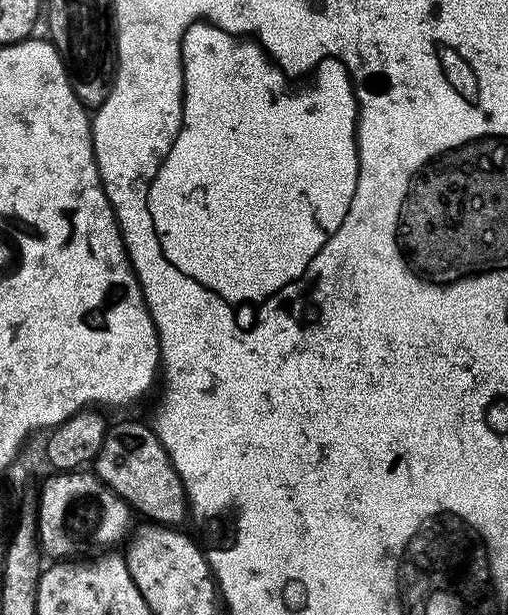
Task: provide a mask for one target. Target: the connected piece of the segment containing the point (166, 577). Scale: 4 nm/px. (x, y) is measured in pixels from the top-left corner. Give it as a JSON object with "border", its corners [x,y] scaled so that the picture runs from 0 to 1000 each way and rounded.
{"border":[[[307,850],[280,852],[260,862],[244,888],[248,893],[242,893],[250,928],[258,928],[258,941],[266,941],[274,966],[388,964],[388,951],[411,951],[419,930],[411,927],[402,891],[382,875],[380,881],[368,868],[354,867],[358,862],[348,857]]]}

